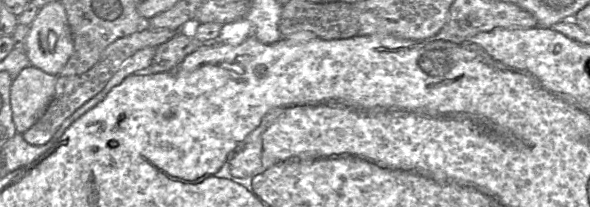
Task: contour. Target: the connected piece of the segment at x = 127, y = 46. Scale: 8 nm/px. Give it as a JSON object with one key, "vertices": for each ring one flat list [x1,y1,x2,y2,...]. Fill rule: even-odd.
{"vertices":[[141,29,129,36,120,38,105,48,98,62,88,71,81,75,57,76,54,97,40,119,22,135,24,140,35,146,41,146,51,140,63,121,70,117,78,108,97,95,120,69,126,59,137,51,146,47,157,47,171,38,179,30,160,29,149,30]]}

